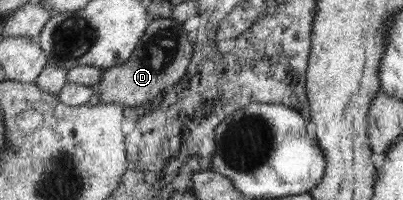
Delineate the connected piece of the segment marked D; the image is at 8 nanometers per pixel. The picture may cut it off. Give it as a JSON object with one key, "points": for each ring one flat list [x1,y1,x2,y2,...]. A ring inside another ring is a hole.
{"points":[[170,17,153,20,130,59,118,67,104,69,100,82,94,86,100,103,116,104,144,110,156,98,187,74,195,45,188,39,183,23]]}

